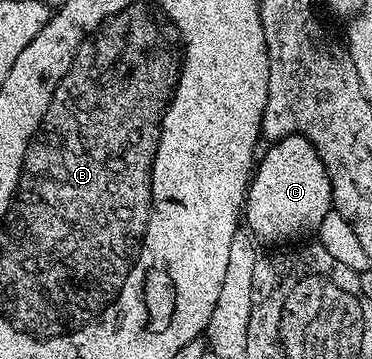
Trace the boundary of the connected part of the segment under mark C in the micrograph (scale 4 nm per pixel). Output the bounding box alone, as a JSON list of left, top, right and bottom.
[245,136,334,241]

